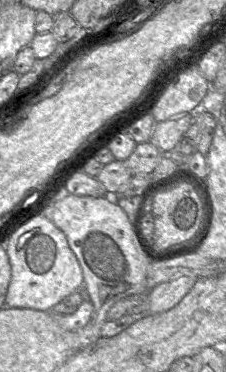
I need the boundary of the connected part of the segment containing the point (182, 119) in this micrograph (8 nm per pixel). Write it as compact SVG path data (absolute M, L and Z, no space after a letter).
M179 113L177 116L156 122L150 141L162 152L170 152L193 122L193 113Z

